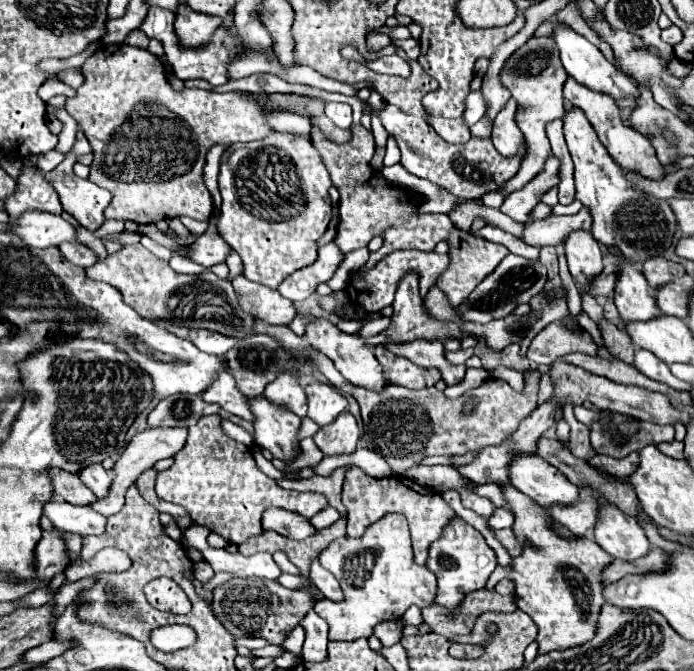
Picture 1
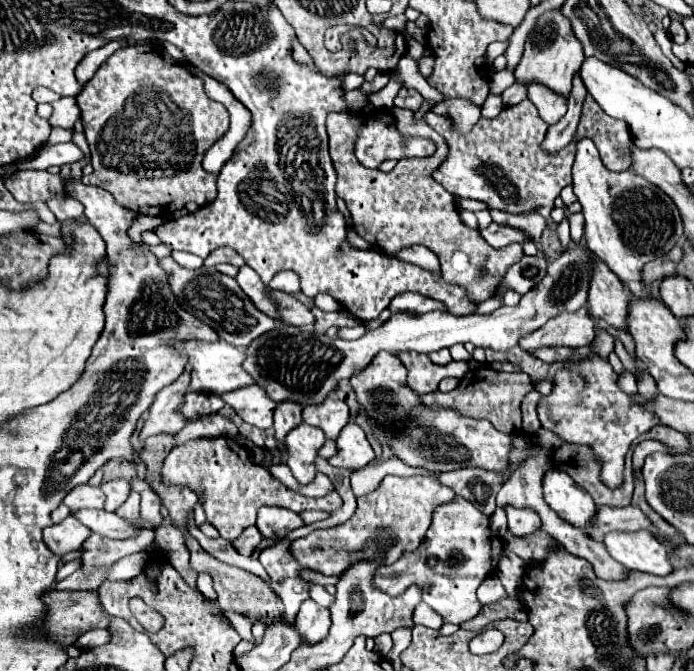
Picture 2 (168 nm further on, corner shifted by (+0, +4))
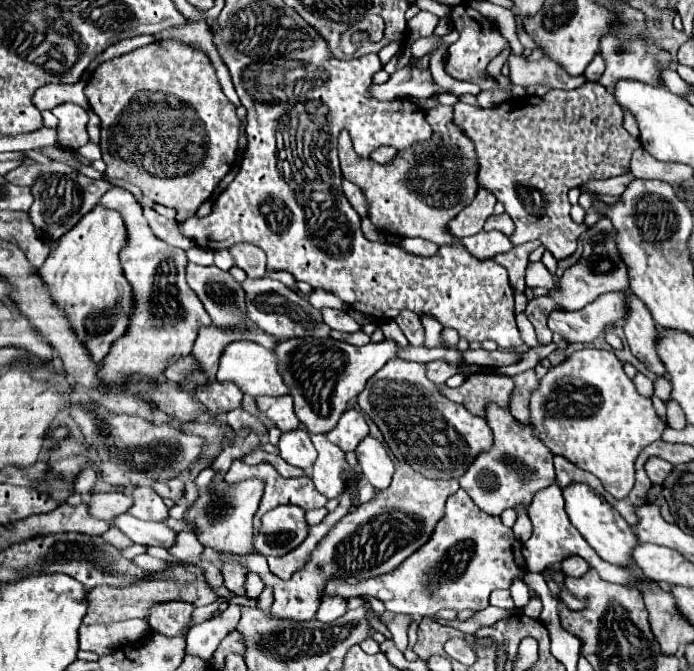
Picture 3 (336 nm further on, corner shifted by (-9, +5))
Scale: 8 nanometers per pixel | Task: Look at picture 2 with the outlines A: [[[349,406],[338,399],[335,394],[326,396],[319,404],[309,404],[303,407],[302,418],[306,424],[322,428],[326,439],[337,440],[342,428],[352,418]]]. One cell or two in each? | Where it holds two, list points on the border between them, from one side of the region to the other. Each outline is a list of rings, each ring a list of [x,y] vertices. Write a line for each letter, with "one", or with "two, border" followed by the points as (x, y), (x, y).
A: one

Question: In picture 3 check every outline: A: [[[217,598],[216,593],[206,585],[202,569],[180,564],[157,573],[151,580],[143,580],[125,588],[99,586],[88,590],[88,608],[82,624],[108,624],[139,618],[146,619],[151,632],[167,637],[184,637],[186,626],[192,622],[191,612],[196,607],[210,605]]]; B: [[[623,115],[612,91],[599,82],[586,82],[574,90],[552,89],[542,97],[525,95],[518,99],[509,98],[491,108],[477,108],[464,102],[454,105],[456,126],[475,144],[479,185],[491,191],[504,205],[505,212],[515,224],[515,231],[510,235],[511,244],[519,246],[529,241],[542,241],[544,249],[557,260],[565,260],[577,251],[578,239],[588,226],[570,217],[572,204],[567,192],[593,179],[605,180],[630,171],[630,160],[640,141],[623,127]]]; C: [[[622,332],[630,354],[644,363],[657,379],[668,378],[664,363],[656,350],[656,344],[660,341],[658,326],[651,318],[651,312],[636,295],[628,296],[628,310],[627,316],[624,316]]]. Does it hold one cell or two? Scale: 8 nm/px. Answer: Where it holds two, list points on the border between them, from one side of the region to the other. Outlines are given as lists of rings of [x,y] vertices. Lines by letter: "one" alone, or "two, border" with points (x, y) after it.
A: two, border (196, 606), (191, 602), (182, 600), (157, 603), (149, 611), (146, 620)
B: one
C: one

